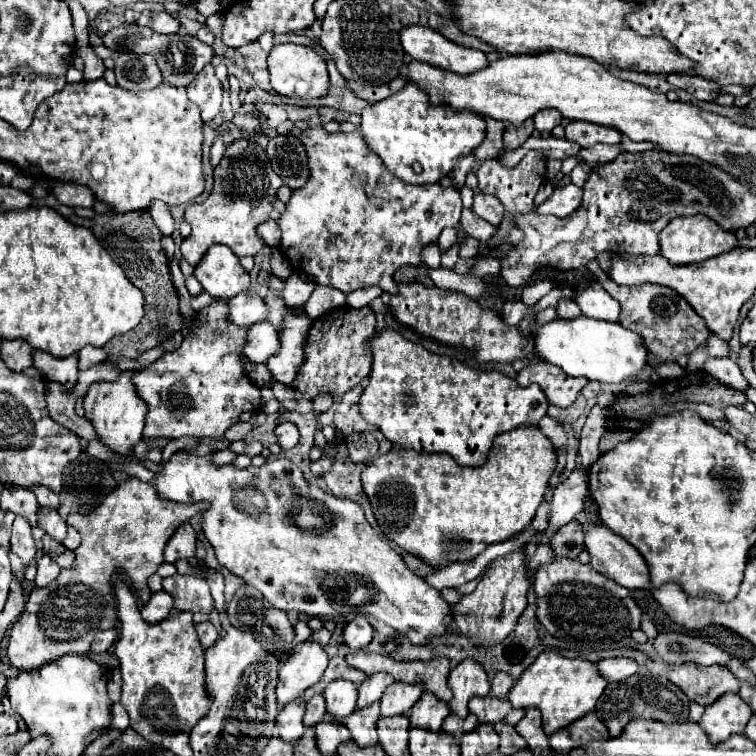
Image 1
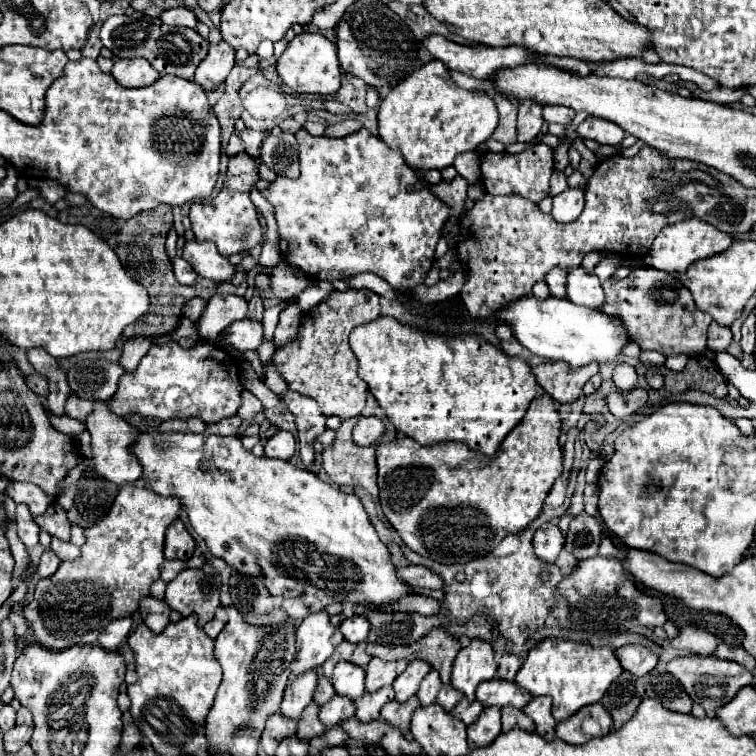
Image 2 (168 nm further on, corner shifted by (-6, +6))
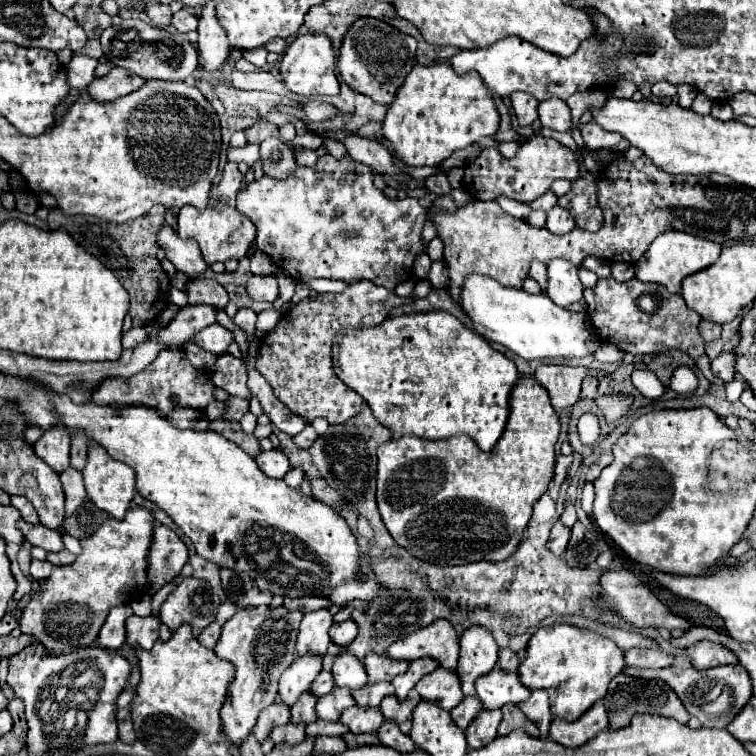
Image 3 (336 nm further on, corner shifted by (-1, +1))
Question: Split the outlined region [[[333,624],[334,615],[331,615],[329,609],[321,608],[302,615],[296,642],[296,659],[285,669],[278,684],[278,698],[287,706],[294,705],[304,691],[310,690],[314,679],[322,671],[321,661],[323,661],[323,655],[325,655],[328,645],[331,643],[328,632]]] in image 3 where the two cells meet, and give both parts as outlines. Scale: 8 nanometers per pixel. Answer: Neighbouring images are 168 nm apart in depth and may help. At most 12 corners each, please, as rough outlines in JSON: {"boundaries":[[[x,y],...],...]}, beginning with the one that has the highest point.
{"boundaries":[[[329,609],[302,615],[296,656],[323,656],[331,643]],[[296,656],[278,684],[278,698],[292,706],[322,671],[323,656]]]}

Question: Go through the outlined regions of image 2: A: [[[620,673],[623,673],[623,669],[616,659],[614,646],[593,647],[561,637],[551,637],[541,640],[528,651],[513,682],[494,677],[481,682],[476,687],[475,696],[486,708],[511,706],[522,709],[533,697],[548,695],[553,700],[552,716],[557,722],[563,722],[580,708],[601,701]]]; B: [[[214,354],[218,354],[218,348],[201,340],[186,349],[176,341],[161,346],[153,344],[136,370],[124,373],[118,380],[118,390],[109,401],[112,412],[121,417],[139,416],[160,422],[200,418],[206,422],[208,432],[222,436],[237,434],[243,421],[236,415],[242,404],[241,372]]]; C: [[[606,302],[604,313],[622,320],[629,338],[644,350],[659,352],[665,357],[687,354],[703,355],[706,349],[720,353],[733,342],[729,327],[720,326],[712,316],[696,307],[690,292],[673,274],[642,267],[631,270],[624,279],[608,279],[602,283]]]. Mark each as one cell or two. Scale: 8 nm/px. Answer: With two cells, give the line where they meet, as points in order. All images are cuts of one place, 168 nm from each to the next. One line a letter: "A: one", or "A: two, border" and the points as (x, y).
A: two, border (513, 683), (526, 689), (533, 696)
B: two, border (235, 415), (223, 417), (207, 425)
C: two, border (713, 321), (706, 329), (707, 348)

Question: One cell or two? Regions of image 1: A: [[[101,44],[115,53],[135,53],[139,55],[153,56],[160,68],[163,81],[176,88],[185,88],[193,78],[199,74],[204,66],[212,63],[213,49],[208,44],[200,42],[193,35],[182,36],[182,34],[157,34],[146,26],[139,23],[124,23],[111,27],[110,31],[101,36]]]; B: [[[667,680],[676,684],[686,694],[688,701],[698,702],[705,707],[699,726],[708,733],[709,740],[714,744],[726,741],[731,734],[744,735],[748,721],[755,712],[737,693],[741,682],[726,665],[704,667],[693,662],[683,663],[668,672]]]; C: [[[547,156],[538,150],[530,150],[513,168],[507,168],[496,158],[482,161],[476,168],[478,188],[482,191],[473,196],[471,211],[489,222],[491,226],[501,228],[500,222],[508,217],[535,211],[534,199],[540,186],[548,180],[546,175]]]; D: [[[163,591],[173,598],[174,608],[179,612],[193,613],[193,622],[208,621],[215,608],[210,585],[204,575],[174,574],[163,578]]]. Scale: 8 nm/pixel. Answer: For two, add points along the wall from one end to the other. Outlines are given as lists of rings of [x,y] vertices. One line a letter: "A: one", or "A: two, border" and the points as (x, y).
A: one
B: two, border (736, 693), (726, 692), (705, 707)
C: two, border (481, 193), (490, 193), (494, 196), (503, 205), (504, 212), (508, 216)
D: one

